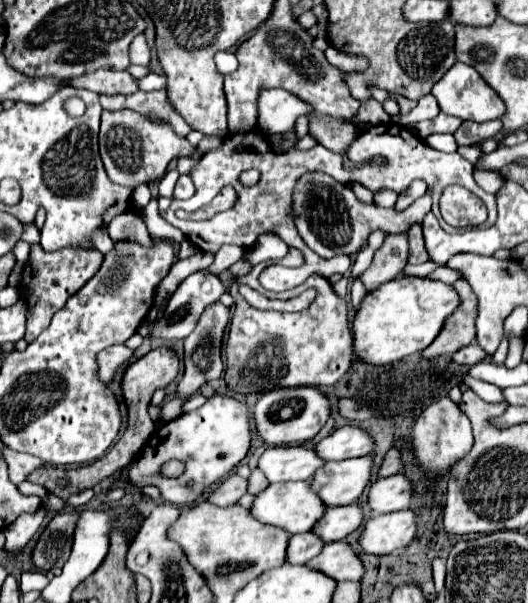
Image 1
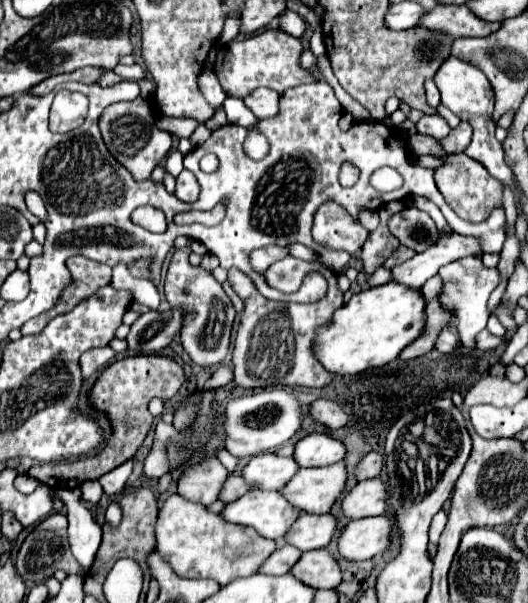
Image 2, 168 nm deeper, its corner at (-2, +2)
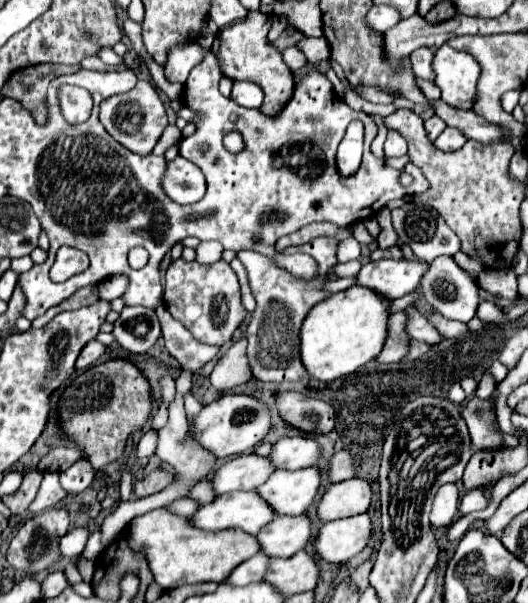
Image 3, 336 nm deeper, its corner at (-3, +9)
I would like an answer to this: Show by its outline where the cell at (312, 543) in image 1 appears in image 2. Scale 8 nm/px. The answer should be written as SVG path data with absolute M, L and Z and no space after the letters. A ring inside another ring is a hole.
M283 545L279 547L267 561L265 565L261 567L261 573L267 573L267 575L283 575L283 573L289 573L291 567L301 559L301 551L293 545Z

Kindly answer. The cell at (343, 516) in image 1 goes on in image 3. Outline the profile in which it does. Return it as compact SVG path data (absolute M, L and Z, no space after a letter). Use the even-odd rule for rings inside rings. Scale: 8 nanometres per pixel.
M274 516L256 534L260 552L270 558L290 558L310 540L310 520L300 516Z

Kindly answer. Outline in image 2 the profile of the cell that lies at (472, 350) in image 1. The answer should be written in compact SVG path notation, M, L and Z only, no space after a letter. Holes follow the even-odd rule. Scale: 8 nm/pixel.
M453 329L443 331L443 333L439 335L439 341L437 341L437 351L443 351L443 353L455 351L455 349L459 347L457 339L459 339L459 337L457 337L457 331L453 331Z

